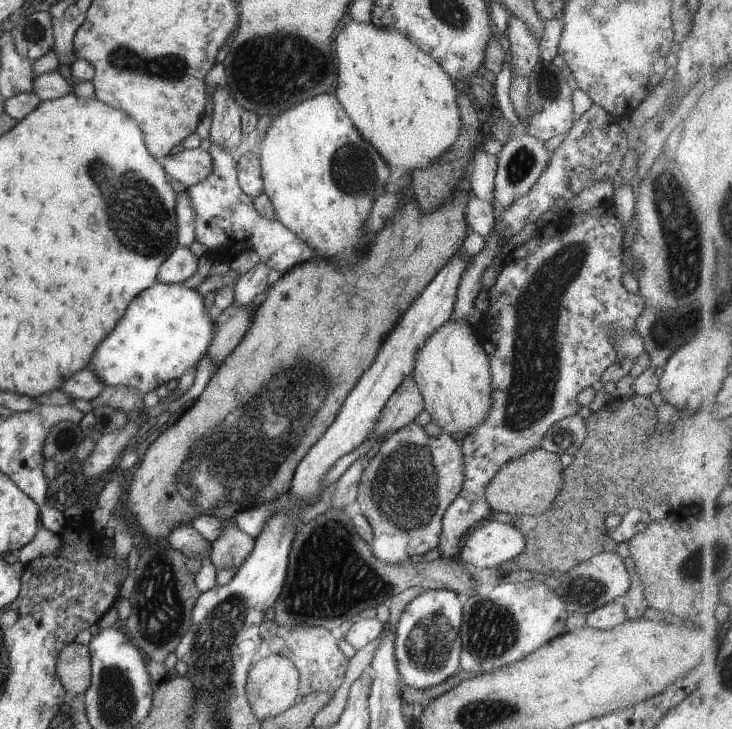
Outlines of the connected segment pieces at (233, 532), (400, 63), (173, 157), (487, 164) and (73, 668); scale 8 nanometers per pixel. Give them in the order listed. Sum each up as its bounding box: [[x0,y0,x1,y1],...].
[[209,518,254,572],[333,18,459,171],[159,145,213,186],[467,148,497,202],[55,642,91,698]]

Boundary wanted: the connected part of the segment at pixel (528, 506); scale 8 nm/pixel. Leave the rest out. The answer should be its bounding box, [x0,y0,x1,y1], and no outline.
[483,448,563,516]

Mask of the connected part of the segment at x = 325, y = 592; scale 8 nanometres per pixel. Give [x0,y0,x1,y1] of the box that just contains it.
[272,507,479,631]

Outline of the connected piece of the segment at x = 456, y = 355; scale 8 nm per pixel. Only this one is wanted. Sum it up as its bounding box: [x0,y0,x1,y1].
[410,321,491,434]

